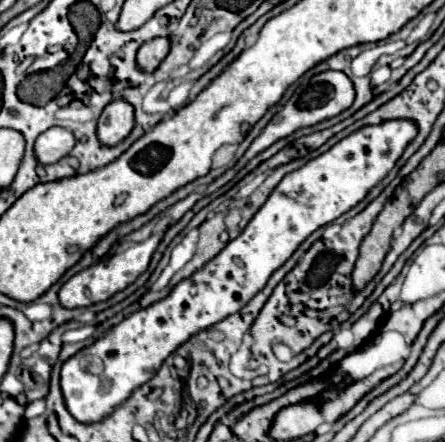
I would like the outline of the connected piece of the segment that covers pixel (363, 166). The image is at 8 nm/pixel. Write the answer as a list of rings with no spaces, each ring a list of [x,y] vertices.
[[[389,120],[379,126],[365,126],[321,156],[309,160],[299,170],[289,172],[251,218],[247,228],[213,260],[191,278],[181,280],[167,298],[145,310],[133,312],[103,338],[95,340],[63,364],[61,392],[69,414],[81,424],[105,420],[135,388],[149,382],[159,372],[165,358],[183,342],[239,312],[309,234],[351,210],[387,176],[415,134],[417,126],[409,120]]]

